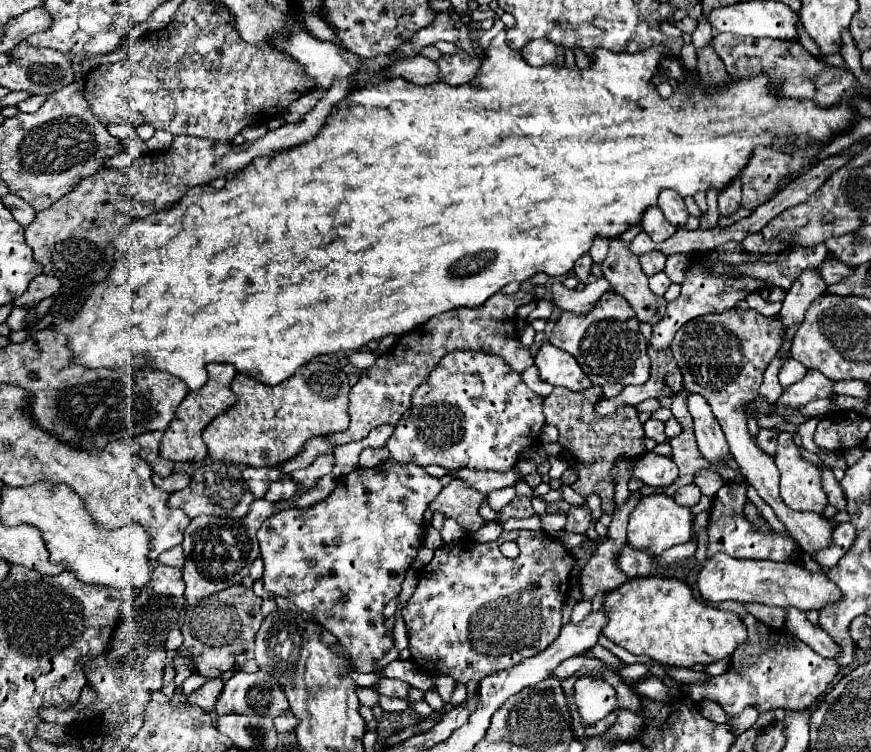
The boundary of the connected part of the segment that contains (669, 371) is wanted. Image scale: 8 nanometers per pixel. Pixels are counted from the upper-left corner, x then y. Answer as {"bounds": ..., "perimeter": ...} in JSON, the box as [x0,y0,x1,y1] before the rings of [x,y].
{"bounds":[599,346,683,414],"perimeter":[[[653,346],[647,348],[651,358],[651,378],[643,386],[627,386],[623,392],[611,400],[603,400],[599,404],[599,414],[611,414],[615,406],[621,406],[623,402],[631,402],[631,406],[647,400],[647,398],[661,398],[661,396],[673,396],[683,388],[683,374],[681,368],[675,364],[673,354],[669,348],[655,350]]]}

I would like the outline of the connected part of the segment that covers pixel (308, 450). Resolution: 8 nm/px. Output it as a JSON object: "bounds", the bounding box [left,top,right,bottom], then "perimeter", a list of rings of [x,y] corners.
{"bounds":[277,436,335,474],"perimeter":[[[317,436],[317,438],[311,438],[311,440],[307,440],[305,442],[305,448],[297,454],[297,456],[293,456],[291,460],[287,460],[287,462],[281,462],[277,468],[279,470],[283,470],[283,472],[287,472],[287,474],[291,474],[291,472],[295,472],[295,470],[299,470],[299,468],[307,468],[307,466],[311,466],[311,462],[319,456],[319,454],[327,454],[327,452],[333,452],[335,448],[329,444],[329,442],[325,442],[325,438],[321,436]]]}

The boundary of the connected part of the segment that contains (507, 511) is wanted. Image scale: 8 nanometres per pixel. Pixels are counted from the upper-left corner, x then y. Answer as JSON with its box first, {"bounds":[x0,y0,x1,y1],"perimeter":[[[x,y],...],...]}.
{"bounds":[499,496,533,524],"perimeter":[[[517,496],[513,498],[501,512],[499,512],[499,522],[503,524],[509,518],[529,518],[533,516],[533,508],[531,508],[531,500],[525,496]]]}

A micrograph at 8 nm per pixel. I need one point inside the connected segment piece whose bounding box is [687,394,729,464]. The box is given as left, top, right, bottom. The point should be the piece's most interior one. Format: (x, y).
(710, 437)

